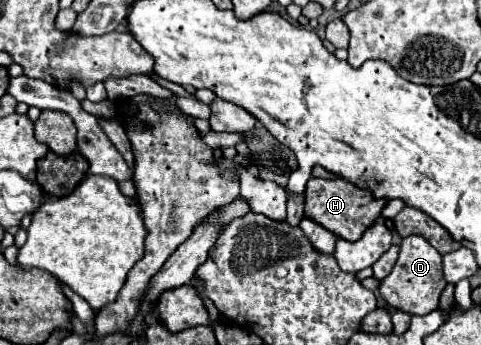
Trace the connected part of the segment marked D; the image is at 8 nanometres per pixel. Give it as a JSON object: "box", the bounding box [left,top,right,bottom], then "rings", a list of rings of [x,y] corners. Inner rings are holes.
{"box":[379,235,447,315],"rings":[[[411,235],[403,239],[399,259],[393,265],[391,273],[381,281],[379,293],[391,309],[403,309],[411,315],[425,315],[439,307],[439,297],[445,285],[447,281],[443,279],[441,253],[437,253],[437,249],[433,249],[433,245],[425,241],[425,237]]]}

